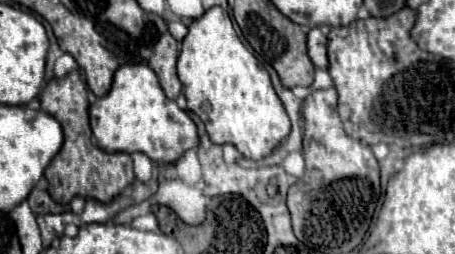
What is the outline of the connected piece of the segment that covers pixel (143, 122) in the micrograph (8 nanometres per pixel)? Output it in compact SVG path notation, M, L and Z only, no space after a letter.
M125 64L115 72L107 96L91 104L91 130L105 152L145 152L153 162L173 164L181 154L199 146L197 126L191 116L169 100L147 64Z

